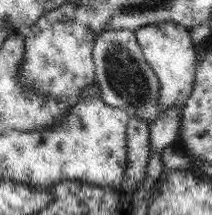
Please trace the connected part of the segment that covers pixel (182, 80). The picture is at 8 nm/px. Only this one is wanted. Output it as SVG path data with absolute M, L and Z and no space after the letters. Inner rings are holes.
M161 23L159 25L147 25L134 31L137 45L141 48L142 57L147 66L158 79L159 95L157 98L160 114L167 107L177 107L178 117L182 118L184 101L190 96L194 82L195 52L193 43L187 29L176 24Z

